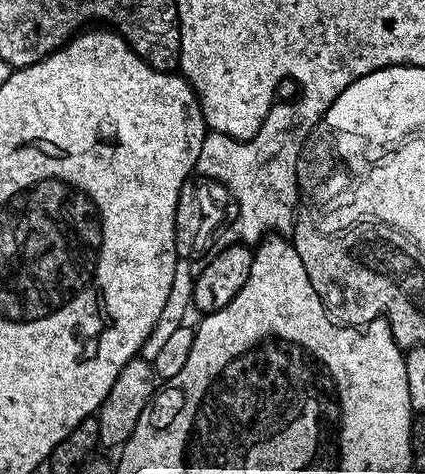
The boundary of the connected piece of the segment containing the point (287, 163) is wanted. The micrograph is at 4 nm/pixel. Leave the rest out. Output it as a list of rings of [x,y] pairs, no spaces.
[[[301,82],[294,98],[272,103],[267,110],[267,117],[259,123],[259,129],[253,138],[235,140],[220,132],[208,131],[201,142],[198,175],[216,185],[224,184],[231,191],[231,196],[239,207],[239,217],[235,220],[235,232],[239,236],[236,237],[242,243],[248,246],[258,245],[268,230],[279,234],[292,231],[295,209],[301,200],[299,168],[301,169],[303,143],[327,113],[327,105],[319,104],[317,94],[308,90],[306,82]]]

